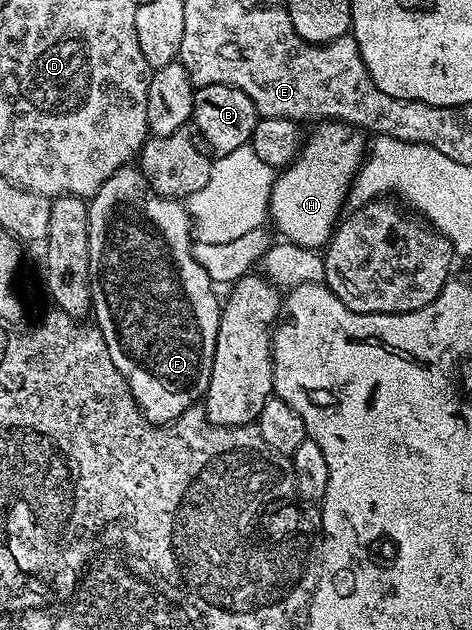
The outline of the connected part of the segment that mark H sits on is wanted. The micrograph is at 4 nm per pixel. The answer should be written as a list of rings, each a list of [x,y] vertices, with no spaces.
[[[323,120],[311,128],[294,161],[275,175],[268,216],[289,243],[318,250],[329,241],[343,215],[342,203],[347,203],[350,186],[366,158],[368,140],[361,128],[339,120]]]

